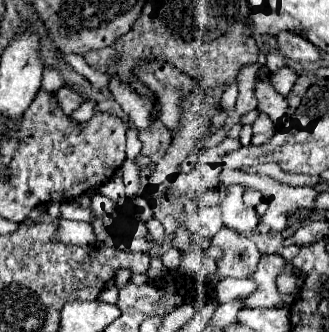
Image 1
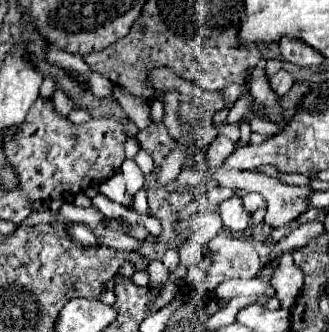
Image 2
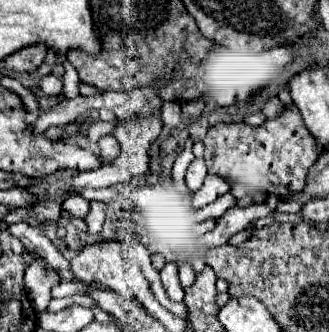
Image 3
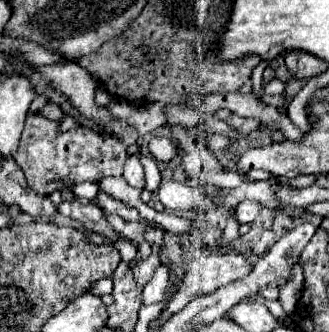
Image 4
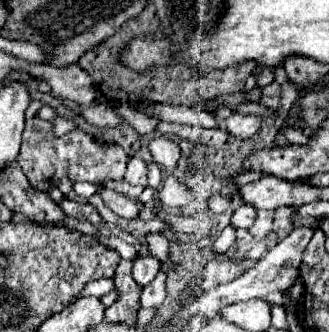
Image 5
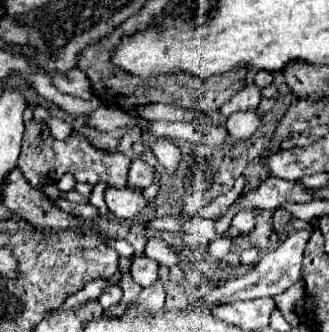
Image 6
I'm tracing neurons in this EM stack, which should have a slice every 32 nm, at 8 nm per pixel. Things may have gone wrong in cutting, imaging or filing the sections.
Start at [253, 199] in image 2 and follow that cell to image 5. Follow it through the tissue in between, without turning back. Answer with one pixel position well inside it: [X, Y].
[244, 218]

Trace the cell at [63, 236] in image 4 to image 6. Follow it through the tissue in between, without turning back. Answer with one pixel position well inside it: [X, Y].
[56, 265]

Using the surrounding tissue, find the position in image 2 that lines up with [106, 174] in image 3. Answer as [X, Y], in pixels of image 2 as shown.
[222, 174]

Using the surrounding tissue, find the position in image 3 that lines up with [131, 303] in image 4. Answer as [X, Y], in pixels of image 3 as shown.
[197, 303]

